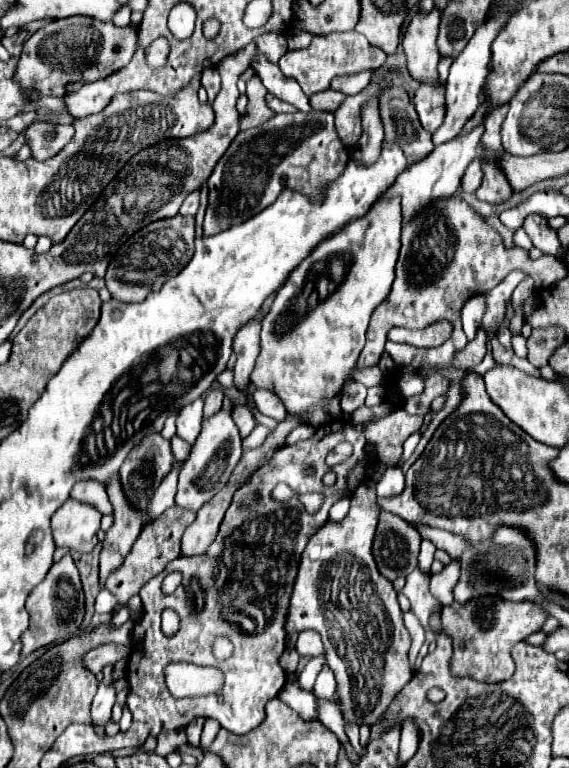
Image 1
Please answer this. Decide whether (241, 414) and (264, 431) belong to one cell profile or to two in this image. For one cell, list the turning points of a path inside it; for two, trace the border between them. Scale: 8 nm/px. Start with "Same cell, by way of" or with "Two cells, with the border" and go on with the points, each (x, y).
Two cells, with the border (242, 439), (245, 439), (247, 436), (250, 435), (250, 433), (255, 429), (256, 424)

